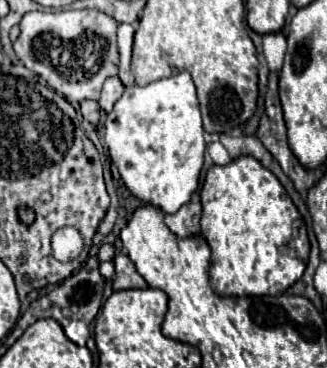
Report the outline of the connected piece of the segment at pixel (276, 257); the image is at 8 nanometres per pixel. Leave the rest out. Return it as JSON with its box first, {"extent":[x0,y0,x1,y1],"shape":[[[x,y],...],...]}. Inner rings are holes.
{"extent":[201,156,311,296],"shape":[[[239,156],[239,160],[231,160],[225,166],[209,168],[201,188],[201,204],[201,234],[211,246],[211,288],[219,296],[275,296],[283,294],[303,276],[311,250],[305,220],[277,176],[263,168],[259,160]]]}

